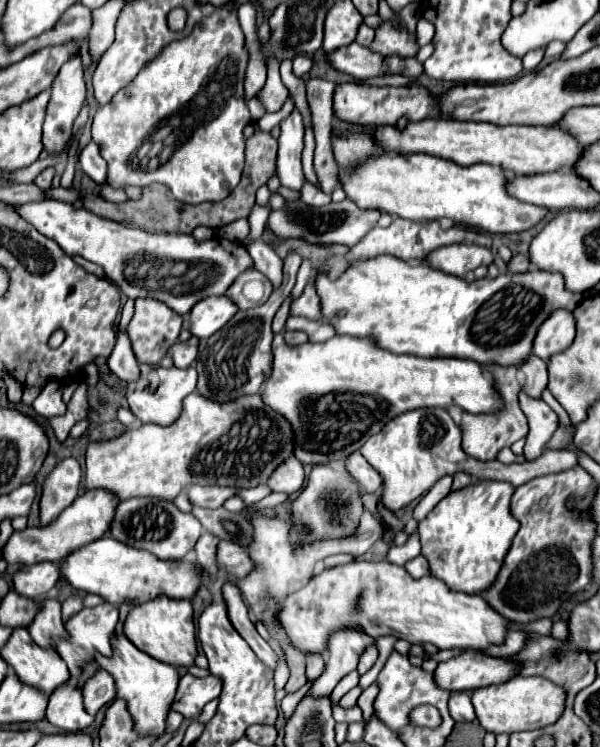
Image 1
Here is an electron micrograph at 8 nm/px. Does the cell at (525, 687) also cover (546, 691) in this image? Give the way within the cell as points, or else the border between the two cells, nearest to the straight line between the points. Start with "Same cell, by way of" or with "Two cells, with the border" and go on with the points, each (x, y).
Same cell, by way of (535, 690)

